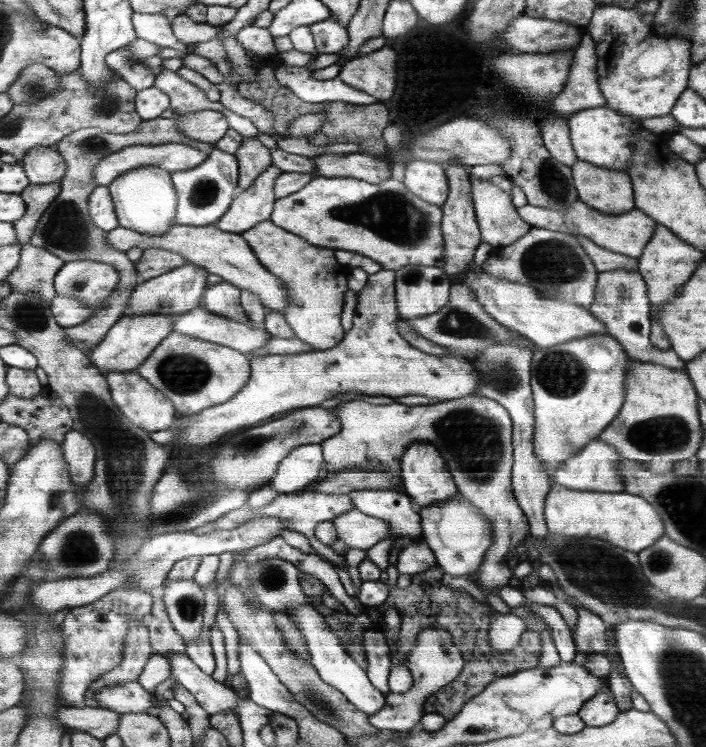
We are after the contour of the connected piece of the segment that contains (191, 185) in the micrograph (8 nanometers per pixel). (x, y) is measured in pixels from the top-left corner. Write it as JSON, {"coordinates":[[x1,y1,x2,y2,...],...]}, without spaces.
{"coordinates":[[213,145,214,150,204,165,192,170,174,173,176,189,179,190,180,206,176,223,206,227,217,224,227,215,234,203,234,188,238,180,238,164,235,154,228,154]]}

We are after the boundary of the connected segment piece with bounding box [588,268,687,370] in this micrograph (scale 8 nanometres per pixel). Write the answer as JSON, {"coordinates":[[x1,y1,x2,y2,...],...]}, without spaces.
{"coordinates":[[610,270,599,272,598,290,589,311,603,321,608,334,622,343,632,362,642,361,664,365,666,368,683,370,687,361,681,359,672,348,655,348,648,338,651,333,651,304,647,285,638,270]]}

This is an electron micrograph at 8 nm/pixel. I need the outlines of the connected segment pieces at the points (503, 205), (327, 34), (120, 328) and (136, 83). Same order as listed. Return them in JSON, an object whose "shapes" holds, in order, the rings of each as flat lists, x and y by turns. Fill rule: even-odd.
{"shapes":[[[471,179,475,213,482,241,494,249,510,246,522,239,531,225,519,216,511,194,495,186,492,180]],[[334,18,315,22,309,25,309,29,315,42,315,48,318,50,316,58,320,54,337,54,348,44,347,27]],[[151,312,144,316,123,316,110,330,109,335,90,353,95,365,104,373,109,371,136,371,151,358,154,351,175,330,180,315,166,312]],[[131,44,107,56,107,63,139,91,158,84,158,76,153,67,148,66,144,60,145,58,134,56]]]}

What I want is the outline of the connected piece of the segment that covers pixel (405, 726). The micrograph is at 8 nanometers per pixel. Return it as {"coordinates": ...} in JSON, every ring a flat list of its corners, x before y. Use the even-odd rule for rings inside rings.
{"coordinates":[[426,628,419,636,407,666,414,682,412,688,408,692,402,692,402,694,386,695,384,707,370,716,372,726,378,730,388,729,392,731,408,731,417,728,424,715,424,704,434,695,434,692,445,688,458,678,464,669,464,664,462,654,453,644,453,639,446,630]]}

